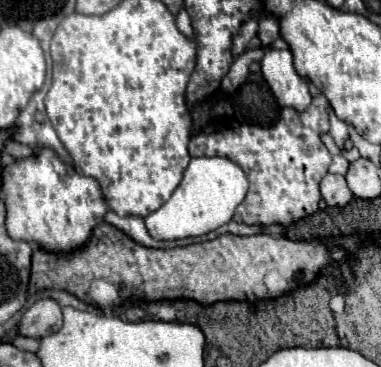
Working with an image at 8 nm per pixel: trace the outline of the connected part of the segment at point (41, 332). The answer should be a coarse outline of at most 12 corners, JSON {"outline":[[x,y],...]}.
{"outline":[[36,300],[20,334],[44,338],[62,326],[62,306]]}

